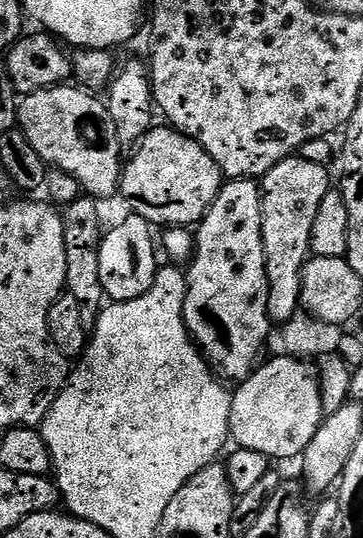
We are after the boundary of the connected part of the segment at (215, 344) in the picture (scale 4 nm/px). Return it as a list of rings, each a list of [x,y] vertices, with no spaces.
[[[231,179],[223,182],[216,201],[196,227],[196,246],[193,258],[185,268],[186,296],[184,321],[190,338],[197,343],[210,370],[223,381],[241,381],[254,372],[263,358],[266,338],[272,324],[268,313],[268,273],[262,236],[262,192],[252,179]]]

